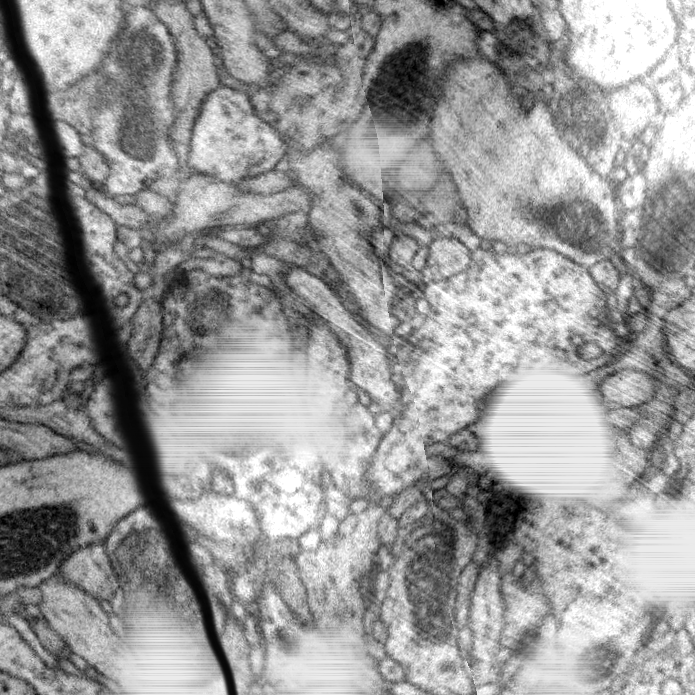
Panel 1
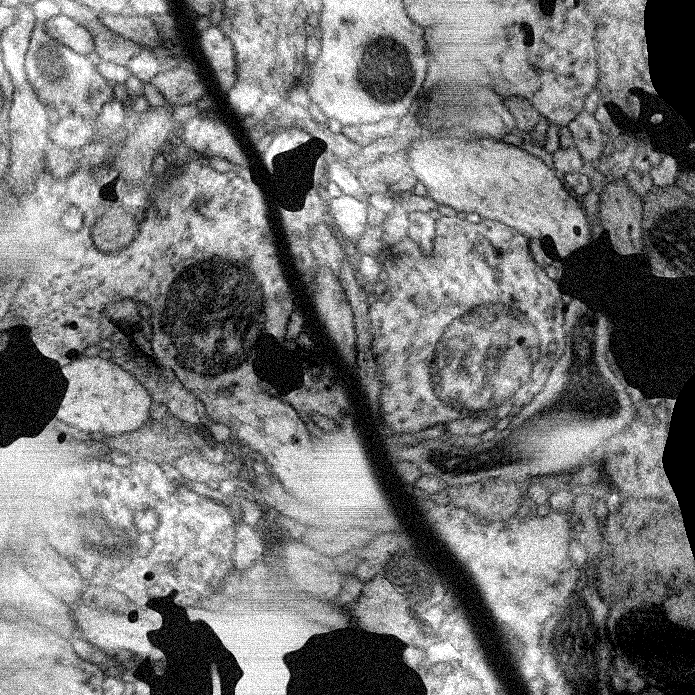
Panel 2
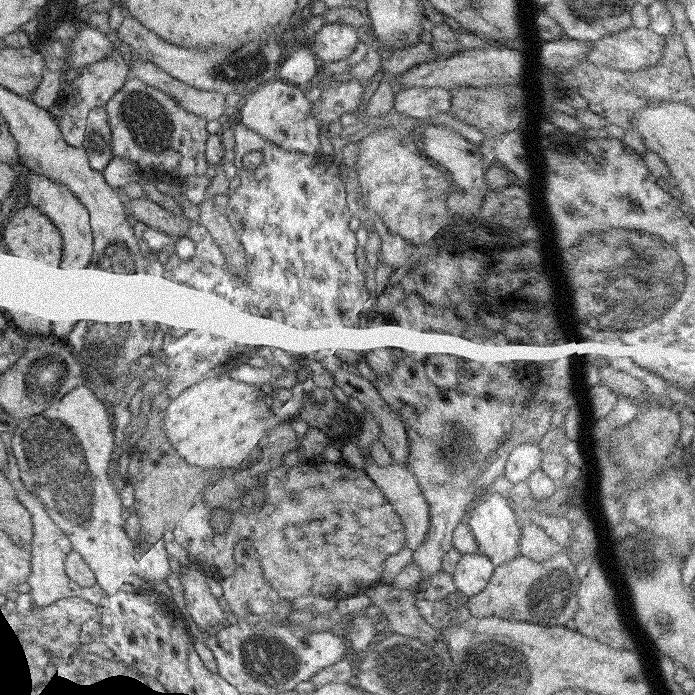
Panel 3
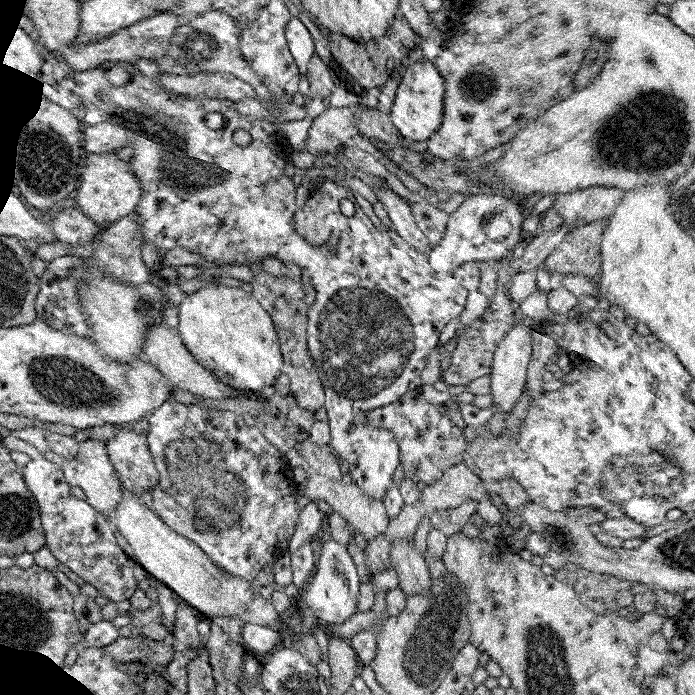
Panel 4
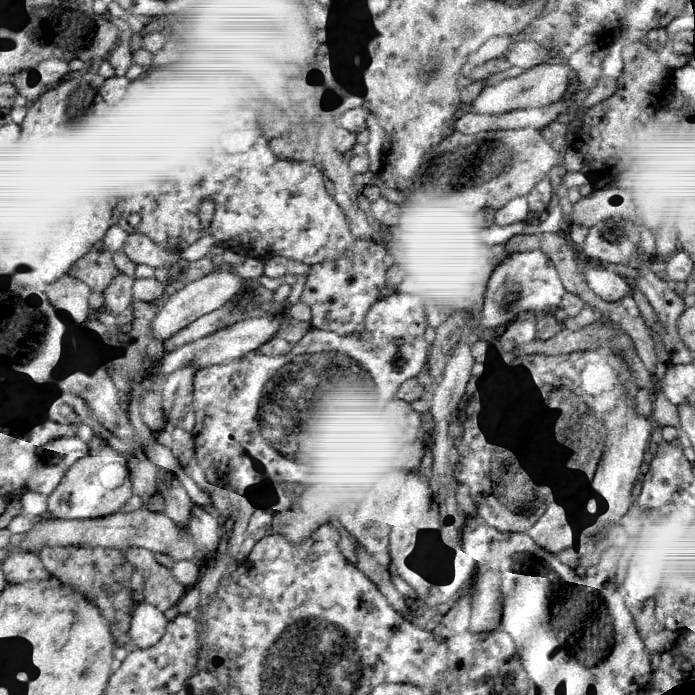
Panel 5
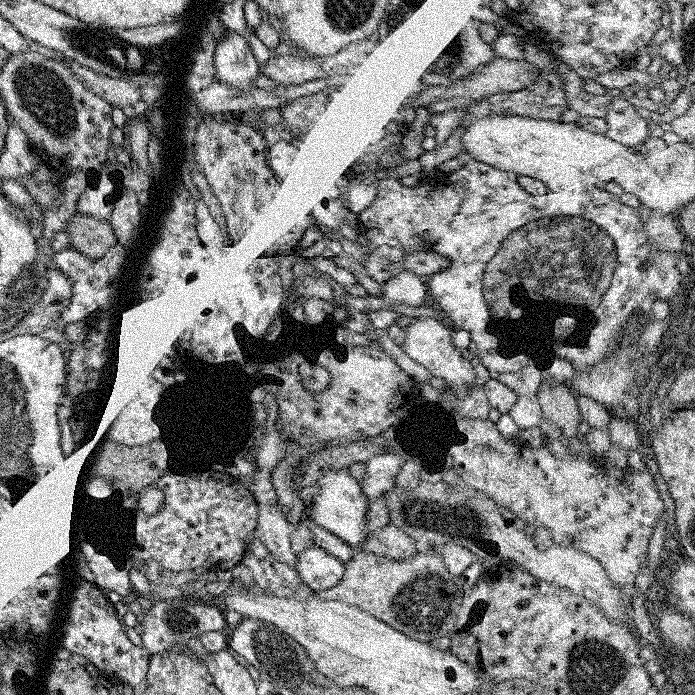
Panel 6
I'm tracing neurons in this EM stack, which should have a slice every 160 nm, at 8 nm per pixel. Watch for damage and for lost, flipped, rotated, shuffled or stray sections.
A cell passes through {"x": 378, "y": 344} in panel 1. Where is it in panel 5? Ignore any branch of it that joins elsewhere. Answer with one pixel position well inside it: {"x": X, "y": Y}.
{"x": 176, "y": 400}

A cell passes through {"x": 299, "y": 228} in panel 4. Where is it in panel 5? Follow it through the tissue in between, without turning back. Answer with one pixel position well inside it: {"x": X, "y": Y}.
{"x": 295, "y": 522}

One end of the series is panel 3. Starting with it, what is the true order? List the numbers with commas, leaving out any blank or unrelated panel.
3, 6, 2, 4, 5, 1

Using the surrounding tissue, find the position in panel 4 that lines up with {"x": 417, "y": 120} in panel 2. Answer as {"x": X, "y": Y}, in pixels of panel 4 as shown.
{"x": 658, "y": 200}

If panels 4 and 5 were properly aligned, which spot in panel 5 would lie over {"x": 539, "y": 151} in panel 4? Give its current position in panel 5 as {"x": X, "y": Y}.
{"x": 47, "y": 360}

